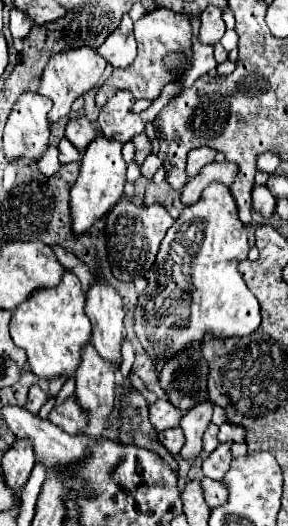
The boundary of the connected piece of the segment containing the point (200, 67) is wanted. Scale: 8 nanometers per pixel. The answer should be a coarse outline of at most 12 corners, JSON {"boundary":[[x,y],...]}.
{"boundary":[[191,16],[193,65],[183,77],[191,87],[197,77],[217,67],[213,45],[199,42],[199,19]]}

